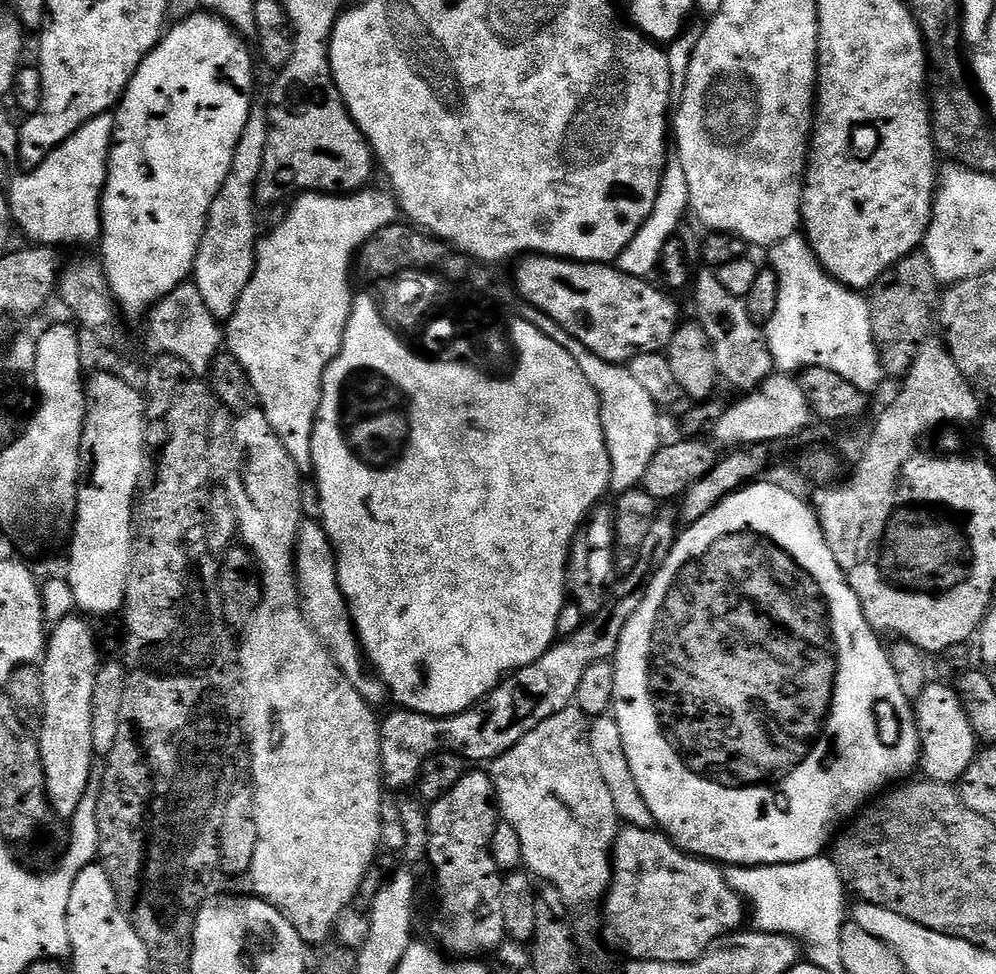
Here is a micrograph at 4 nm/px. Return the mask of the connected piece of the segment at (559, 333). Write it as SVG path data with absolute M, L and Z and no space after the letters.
M525 307L522 318L528 324L533 324L542 334L554 338L558 346L565 348L572 355L574 362L586 374L586 378L594 386L594 390L600 399L600 413L602 414L602 430L606 434L606 446L610 454L610 466L612 467L612 482L610 485L613 493L629 492L639 485L640 479L646 474L646 466L650 466L650 458L660 449L662 437L660 437L660 416L658 405L652 401L650 394L646 394L645 388L638 383L638 378L627 367L611 364L598 354L586 350L578 338L566 334L558 322L554 322L542 310Z

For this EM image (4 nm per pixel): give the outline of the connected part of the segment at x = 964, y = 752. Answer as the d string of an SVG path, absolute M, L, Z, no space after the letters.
M930 682L924 687L922 694L918 694L914 702L914 711L916 729L920 735L919 771L927 779L939 784L955 785L966 774L978 751L974 726L970 726L970 718L966 718L960 695L951 683Z

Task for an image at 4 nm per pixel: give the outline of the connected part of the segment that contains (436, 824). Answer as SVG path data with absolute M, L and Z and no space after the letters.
M465 771L463 778L458 782L458 786L454 786L454 790L450 790L450 794L431 801L427 813L428 854L426 860L427 863L432 863L432 868L436 871L436 884L440 887L440 921L432 928L433 934L436 935L437 941L435 940L435 943L452 958L480 958L483 952L492 952L496 947L497 951L497 949L505 943L506 933L504 930L504 919L502 918L502 886L504 885L504 876L501 873L500 867L496 865L492 857L492 839L494 838L494 830L498 823L498 805L496 802L496 787L492 784L491 775L489 775L487 771Z

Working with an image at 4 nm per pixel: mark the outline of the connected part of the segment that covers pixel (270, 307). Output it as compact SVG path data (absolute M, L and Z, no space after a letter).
M365 186L358 192L325 194L305 192L288 217L256 245L256 269L238 298L234 314L226 321L226 348L244 367L278 442L294 458L301 473L313 471L312 435L324 389L328 364L343 349L344 335L352 319L354 257L378 230L397 223L398 205L391 191Z

